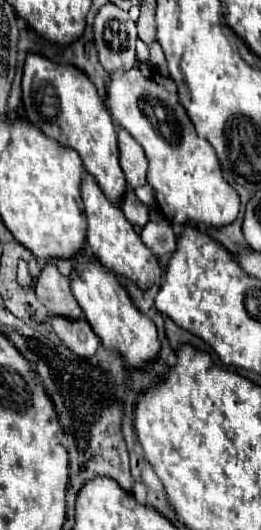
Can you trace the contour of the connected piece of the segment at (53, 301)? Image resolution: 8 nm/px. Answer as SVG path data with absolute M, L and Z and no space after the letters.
M48 264L42 270L34 290L36 290L36 298L52 314L58 314L58 316L64 316L64 318L72 318L72 320L80 320L82 318L82 310L80 310L76 298L72 296L72 290L70 290L70 278L62 276L56 266Z

